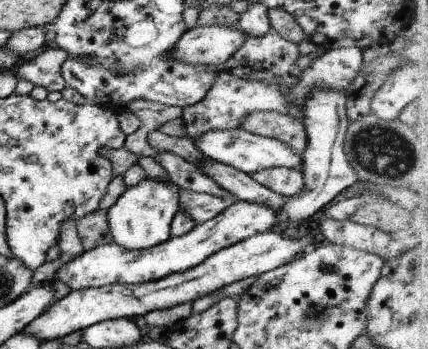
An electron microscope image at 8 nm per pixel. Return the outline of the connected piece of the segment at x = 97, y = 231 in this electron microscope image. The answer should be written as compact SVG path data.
M96 210L75 221L75 228L83 251L112 242L107 226L107 210Z

